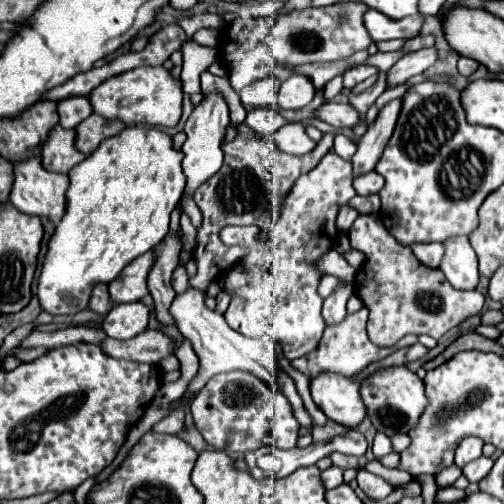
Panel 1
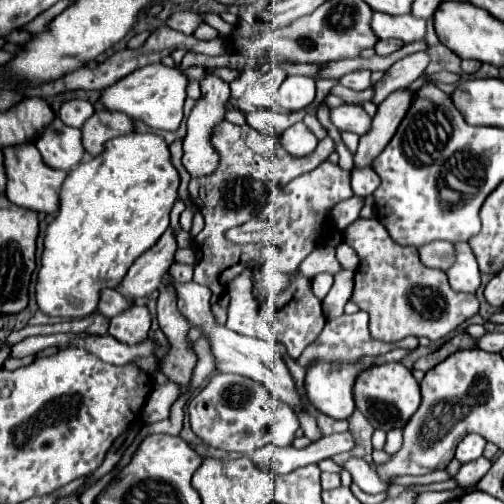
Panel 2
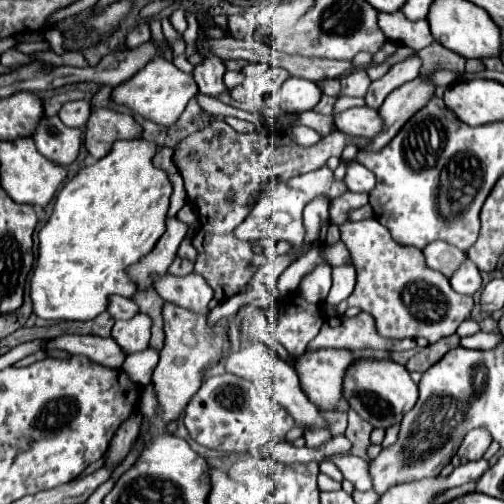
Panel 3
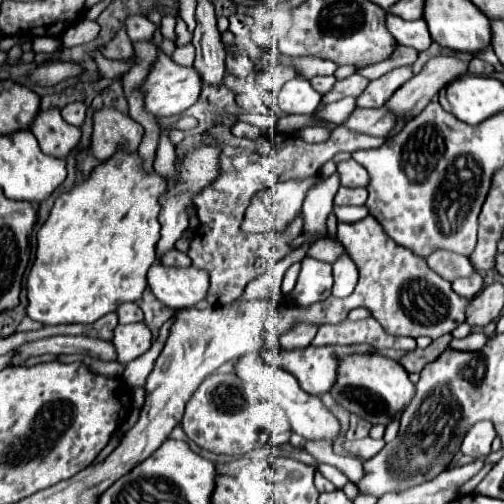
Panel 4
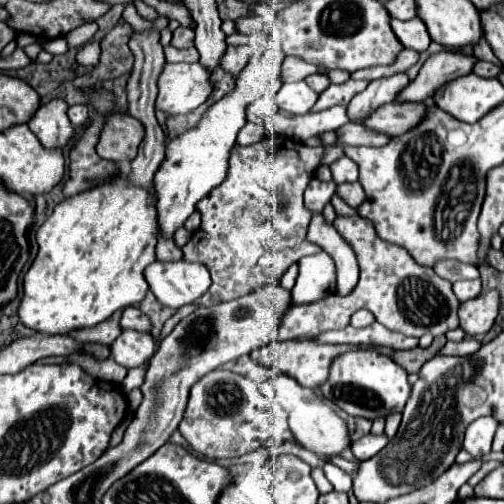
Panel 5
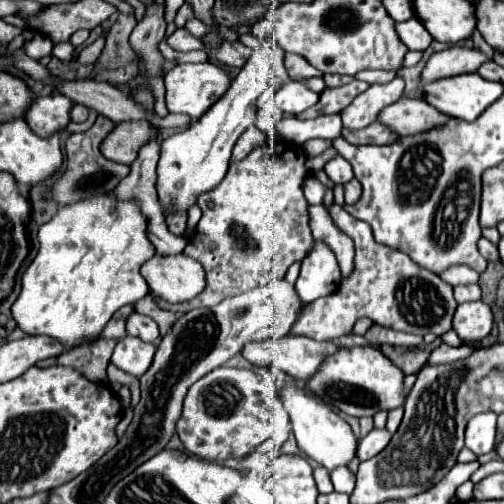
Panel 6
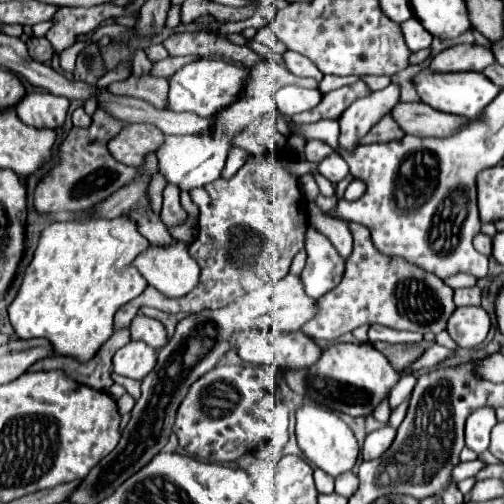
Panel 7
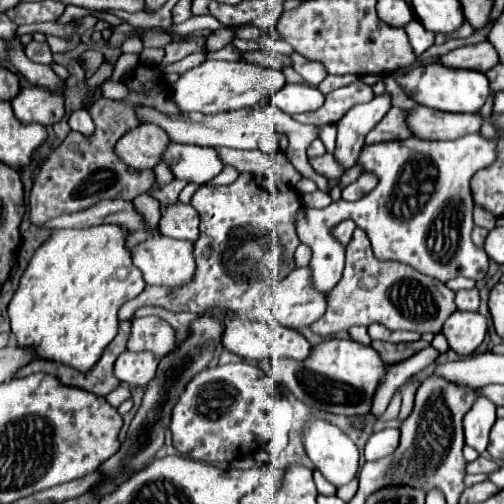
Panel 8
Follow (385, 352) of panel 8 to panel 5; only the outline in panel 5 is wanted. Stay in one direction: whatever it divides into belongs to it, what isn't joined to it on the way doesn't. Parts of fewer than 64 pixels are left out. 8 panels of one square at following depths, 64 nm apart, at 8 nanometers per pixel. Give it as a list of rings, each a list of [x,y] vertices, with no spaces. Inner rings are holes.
[[[438,336],[438,338],[434,338],[434,342],[428,348],[412,348],[412,350],[394,352],[392,360],[396,364],[400,364],[408,374],[412,374],[412,372],[418,372],[424,362],[432,360],[444,344],[446,344],[446,336]]]

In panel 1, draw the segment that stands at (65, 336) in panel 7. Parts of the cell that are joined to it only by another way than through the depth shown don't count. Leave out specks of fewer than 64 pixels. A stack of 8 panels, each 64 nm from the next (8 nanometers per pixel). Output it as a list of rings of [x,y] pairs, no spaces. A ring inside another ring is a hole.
[[[130,126],[114,138],[106,138],[96,148],[96,152],[86,156],[82,164],[68,172],[70,190],[66,214],[56,224],[56,232],[50,238],[48,254],[38,280],[38,300],[44,312],[76,314],[84,310],[96,282],[112,282],[128,262],[148,252],[168,234],[170,214],[178,206],[186,186],[186,178],[180,166],[182,158],[184,152],[174,148],[174,142],[166,132],[148,126]]]

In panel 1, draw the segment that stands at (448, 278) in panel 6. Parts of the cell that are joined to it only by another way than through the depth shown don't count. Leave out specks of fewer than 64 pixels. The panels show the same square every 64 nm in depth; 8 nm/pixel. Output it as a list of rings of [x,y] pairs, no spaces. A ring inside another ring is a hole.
[[[412,244],[410,246],[414,256],[430,268],[438,268],[440,258],[442,258],[442,244]]]

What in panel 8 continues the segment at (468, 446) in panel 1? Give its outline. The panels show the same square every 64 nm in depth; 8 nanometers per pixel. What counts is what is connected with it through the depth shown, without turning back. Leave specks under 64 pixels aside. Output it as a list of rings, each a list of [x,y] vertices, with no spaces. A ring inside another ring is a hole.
[[[478,398],[470,412],[464,416],[466,444],[476,452],[484,452],[488,446],[488,434],[496,422],[496,406],[488,398]]]

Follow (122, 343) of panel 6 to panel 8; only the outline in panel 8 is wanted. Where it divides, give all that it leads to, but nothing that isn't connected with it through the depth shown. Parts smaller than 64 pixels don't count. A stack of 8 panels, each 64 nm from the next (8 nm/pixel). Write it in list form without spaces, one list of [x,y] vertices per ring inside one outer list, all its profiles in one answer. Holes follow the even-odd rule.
[[[124,352],[118,356],[114,364],[114,374],[122,382],[130,382],[134,386],[146,386],[156,372],[158,360],[152,352]]]

